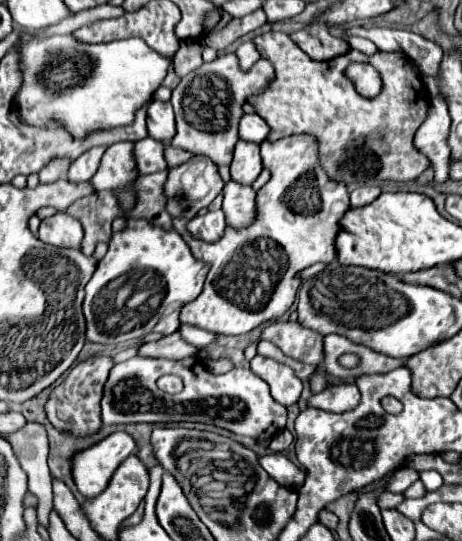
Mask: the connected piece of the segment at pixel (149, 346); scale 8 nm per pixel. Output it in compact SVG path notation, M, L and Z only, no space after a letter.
M179 332L163 336L159 340L147 342L139 348L141 356L153 356L153 358L187 358L195 356L199 350L191 344L187 344Z

